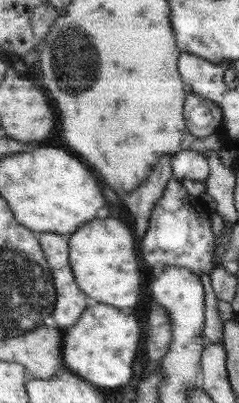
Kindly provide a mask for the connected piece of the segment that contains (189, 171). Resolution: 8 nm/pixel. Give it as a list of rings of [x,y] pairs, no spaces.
[[[192,149],[178,151],[170,160],[170,167],[174,174],[174,179],[206,181],[209,176],[209,163],[204,155]]]

